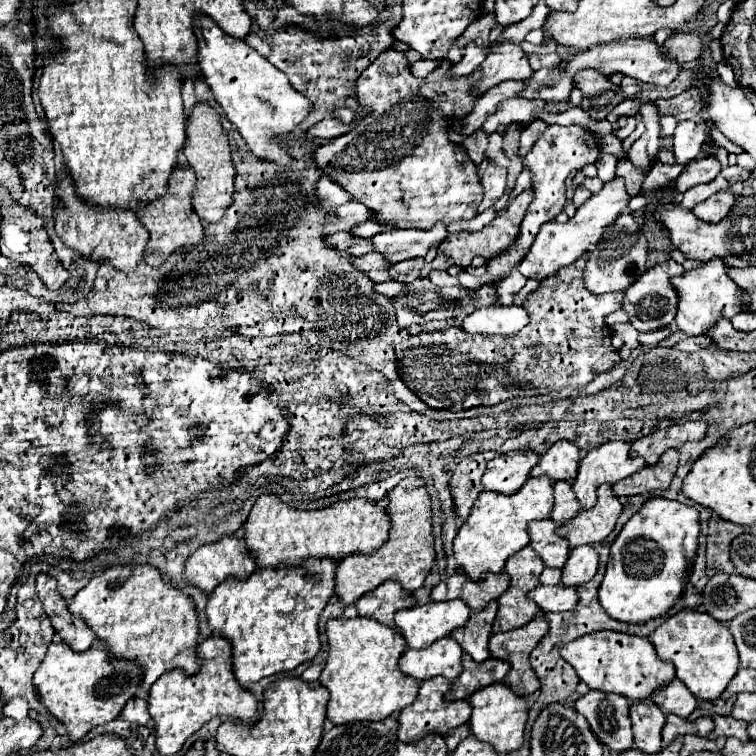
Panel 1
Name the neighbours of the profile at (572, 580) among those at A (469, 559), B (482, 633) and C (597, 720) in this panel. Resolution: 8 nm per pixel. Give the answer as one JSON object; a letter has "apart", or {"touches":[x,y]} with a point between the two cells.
{"A":"apart","B":"apart","C":"apart"}

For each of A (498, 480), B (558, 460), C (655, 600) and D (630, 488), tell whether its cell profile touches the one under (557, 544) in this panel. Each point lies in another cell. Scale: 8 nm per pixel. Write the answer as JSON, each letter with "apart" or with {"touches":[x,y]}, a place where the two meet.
{"A":"apart","B":"apart","C":"apart","D":"apart"}

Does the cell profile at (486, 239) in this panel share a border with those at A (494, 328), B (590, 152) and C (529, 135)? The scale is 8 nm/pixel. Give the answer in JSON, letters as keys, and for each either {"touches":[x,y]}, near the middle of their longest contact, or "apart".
{"A":"apart","B":{"touches":[519,228]},"C":"apart"}

